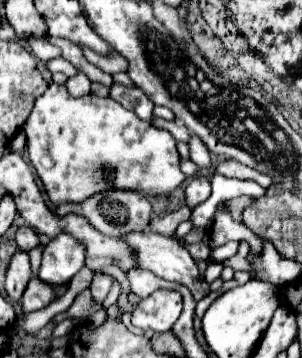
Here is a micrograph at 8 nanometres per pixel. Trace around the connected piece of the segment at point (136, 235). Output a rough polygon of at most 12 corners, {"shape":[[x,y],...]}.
{"shape":[[132,232],[124,240],[142,268],[188,286],[210,292],[198,264],[174,238]]}

